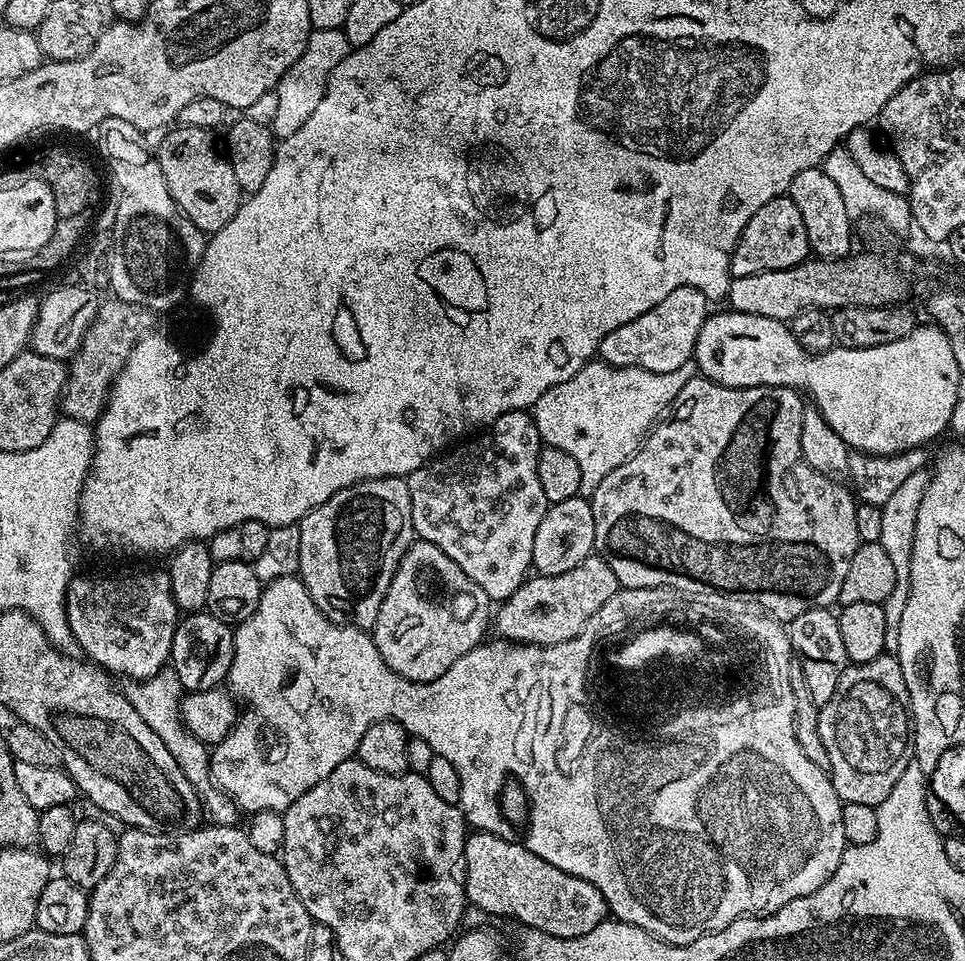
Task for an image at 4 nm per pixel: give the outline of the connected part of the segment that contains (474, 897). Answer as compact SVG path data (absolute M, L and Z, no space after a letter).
M476 830L465 839L464 894L471 907L473 904L492 916L513 916L524 928L533 928L558 938L578 938L582 934L590 934L594 926L609 919L608 903L606 898L602 898L602 890L598 890L598 886L590 886L590 882L574 878L566 874L566 870L558 870L558 866L550 866L550 862L538 858L538 854L530 854L523 843L511 844L506 837L504 834Z

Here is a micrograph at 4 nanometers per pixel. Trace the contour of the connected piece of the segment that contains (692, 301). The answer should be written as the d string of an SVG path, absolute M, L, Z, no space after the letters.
M682 286L678 290L666 294L666 298L662 298L662 302L658 302L658 306L646 310L646 314L638 314L638 318L634 318L634 322L626 322L626 326L618 326L618 330L610 330L610 334L606 334L606 338L602 338L600 343L599 359L610 366L641 368L658 374L678 370L678 366L689 363L695 357L698 330L702 330L709 314L710 301L702 294L702 290Z

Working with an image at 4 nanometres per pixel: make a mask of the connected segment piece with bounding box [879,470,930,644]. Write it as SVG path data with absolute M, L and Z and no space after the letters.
M924 470L910 474L910 478L906 478L906 482L902 482L902 486L898 486L898 490L894 490L894 494L890 494L890 499L882 506L882 538L879 544L882 550L886 550L890 563L894 565L896 579L894 590L890 590L890 598L886 598L883 603L886 614L886 644L898 644L898 626L902 626L902 610L906 610L906 598L910 594L910 558L914 550L914 526L918 520L918 506L922 504L922 494L928 489L929 479L929 473Z

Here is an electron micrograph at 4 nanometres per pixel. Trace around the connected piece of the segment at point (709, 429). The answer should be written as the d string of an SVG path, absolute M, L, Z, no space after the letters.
M697 374L674 398L666 415L644 438L639 450L618 470L610 470L602 482L592 491L590 503L594 510L595 551L614 570L621 588L675 588L687 582L692 586L703 586L718 592L769 592L772 595L772 619L787 622L806 614L806 610L832 608L840 599L842 582L846 578L846 569L854 558L854 550L861 544L858 538L857 497L847 487L843 488L839 479L824 476L814 470L802 458L802 414L806 400L794 388L767 388L750 386L749 388L731 388L706 380Z

